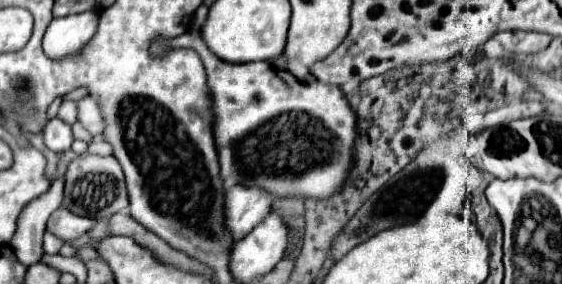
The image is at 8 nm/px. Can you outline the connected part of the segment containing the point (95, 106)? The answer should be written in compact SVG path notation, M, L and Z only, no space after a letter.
M87 95L79 101L79 117L77 119L83 123L83 127L91 135L101 135L103 129L105 129L105 121L103 121L103 115L101 115L99 101L93 95Z

